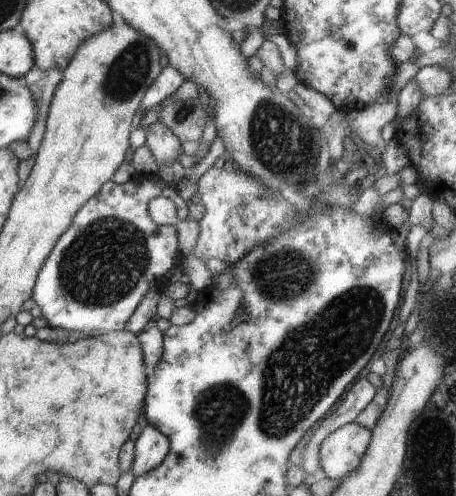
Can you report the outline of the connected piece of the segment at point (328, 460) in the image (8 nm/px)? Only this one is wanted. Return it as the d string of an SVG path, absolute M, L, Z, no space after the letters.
M356 422L332 431L320 445L321 475L338 480L350 475L360 466L371 436L371 430Z

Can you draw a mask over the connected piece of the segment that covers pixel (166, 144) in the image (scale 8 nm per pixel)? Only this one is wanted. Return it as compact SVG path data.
M160 120L147 126L145 145L150 148L157 163L178 162L182 154L179 138Z

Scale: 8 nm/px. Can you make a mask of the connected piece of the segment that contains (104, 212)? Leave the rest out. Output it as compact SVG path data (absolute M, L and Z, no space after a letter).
M135 176L135 179L123 184L117 184L112 179L106 181L100 190L80 207L68 230L56 240L38 273L31 296L40 306L48 326L88 333L89 336L93 336L95 330L102 333L122 331L150 288L160 283L160 279L166 280L165 277L172 268L182 266L185 256L178 247L176 226L159 225L150 216L148 207L153 198L169 198L176 205L179 220L183 221L190 216L189 203L178 195L174 185L166 186L162 181L153 182L152 177Z

